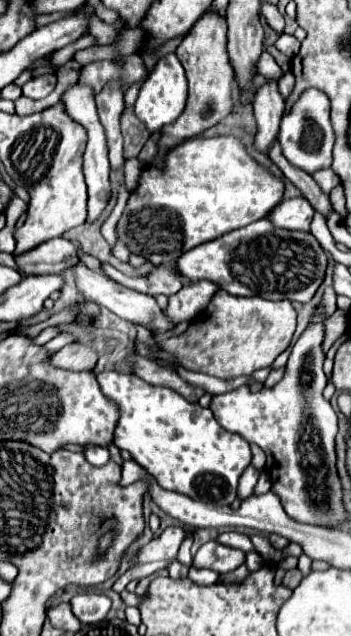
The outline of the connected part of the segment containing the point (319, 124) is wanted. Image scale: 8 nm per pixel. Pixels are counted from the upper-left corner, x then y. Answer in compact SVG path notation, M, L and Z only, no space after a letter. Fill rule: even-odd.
M309 88L301 94L301 98L291 108L291 112L287 116L283 116L283 120L281 120L279 142L281 142L285 158L293 166L297 166L309 174L331 166L331 162L333 162L331 150L335 144L335 134L333 134L331 120L329 120L329 98L325 96L325 92Z

